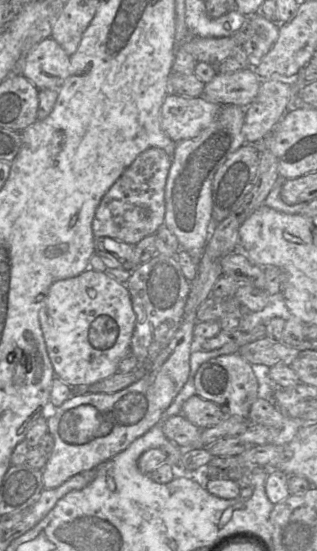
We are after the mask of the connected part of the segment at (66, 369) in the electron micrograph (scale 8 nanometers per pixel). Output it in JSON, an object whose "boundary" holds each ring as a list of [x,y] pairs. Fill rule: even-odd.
{"boundary":[[[88,268],[75,277],[54,282],[39,311],[39,324],[55,377],[75,390],[87,388],[117,373],[119,362],[130,351],[135,322],[136,315],[126,284],[103,272]],[[88,288],[96,290],[96,298],[92,299],[88,296]]]}

